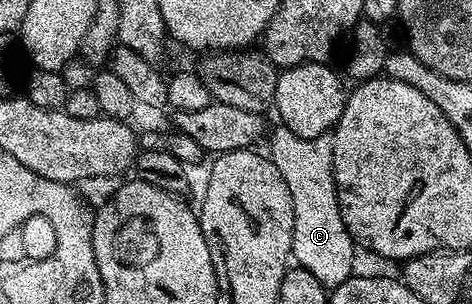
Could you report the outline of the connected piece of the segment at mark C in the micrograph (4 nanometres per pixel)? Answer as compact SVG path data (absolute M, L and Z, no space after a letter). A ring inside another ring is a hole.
M274 125L275 128L268 135L268 157L275 164L277 171L283 176L287 188L291 192L293 201L293 252L292 261L311 272L319 284L326 288L332 288L343 284L348 278L354 277L353 250L355 243L353 237L347 232L343 224L343 216L337 199L337 185L335 184L335 172L333 171L333 139L329 134L321 134L317 138L294 138L286 126Z

